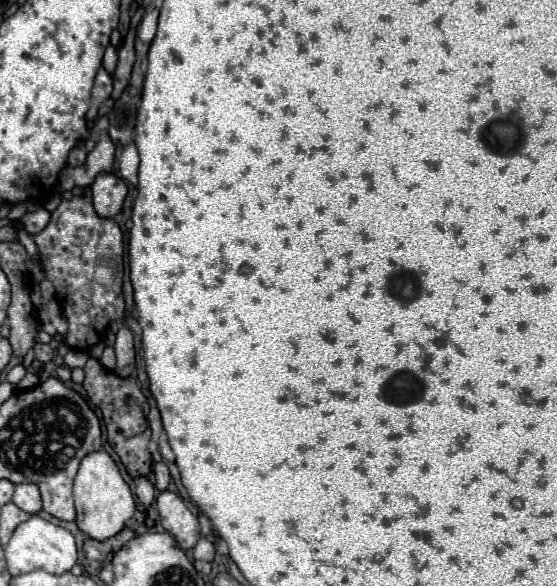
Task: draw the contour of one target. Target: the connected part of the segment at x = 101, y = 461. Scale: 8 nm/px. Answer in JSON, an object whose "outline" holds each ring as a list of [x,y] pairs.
{"outline":[[[105,451],[89,453],[77,471],[73,483],[73,497],[77,509],[77,527],[95,541],[107,541],[125,529],[125,523],[133,517],[136,502],[129,485],[121,477],[115,461]]]}

